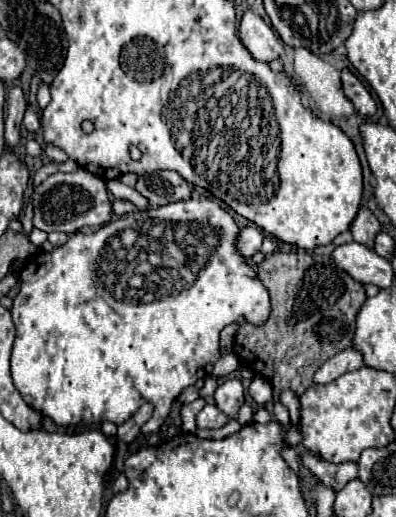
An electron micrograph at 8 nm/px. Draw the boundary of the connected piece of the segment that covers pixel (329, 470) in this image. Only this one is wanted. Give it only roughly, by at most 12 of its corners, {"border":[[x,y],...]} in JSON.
{"border":[[315,454],[301,456],[327,488],[339,492],[357,478],[357,464],[333,464]]}

